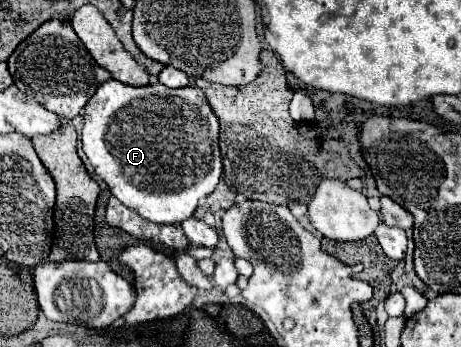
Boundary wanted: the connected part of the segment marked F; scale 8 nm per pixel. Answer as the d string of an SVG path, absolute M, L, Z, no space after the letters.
M111 78L111 80L107 80L107 82L103 82L103 84L97 88L95 96L87 102L87 106L85 106L85 110L83 110L83 118L85 118L83 134L81 134L83 152L87 154L91 166L95 168L95 174L97 174L101 180L105 180L105 184L107 184L109 190L111 190L111 194L113 194L119 202L123 202L125 206L137 210L143 218L147 218L147 220L151 220L151 222L155 222L155 224L179 224L179 222L191 218L191 216L195 214L197 206L199 206L199 200L203 200L205 196L209 196L209 194L215 190L215 186L219 184L219 180L221 180L223 162L221 162L221 152L219 152L219 144L217 144L217 140L219 140L219 122L217 122L215 114L211 112L211 106L207 104L205 94L203 94L197 86L187 86L187 88L177 88L177 90L173 90L173 88L167 88L167 86L163 86L163 84L149 84L149 86L139 86L139 88L135 88L135 86L127 86L127 84L121 84L121 82L117 82L117 80Z

